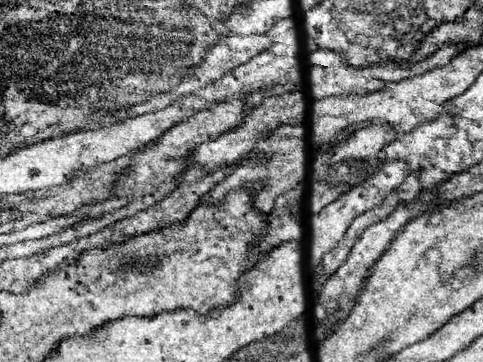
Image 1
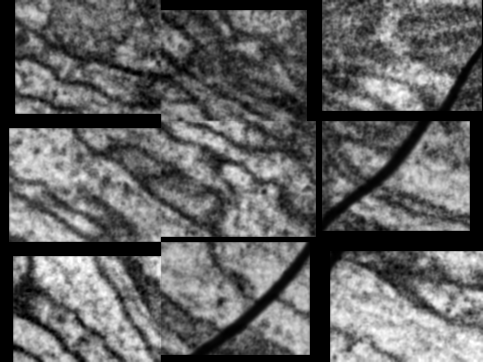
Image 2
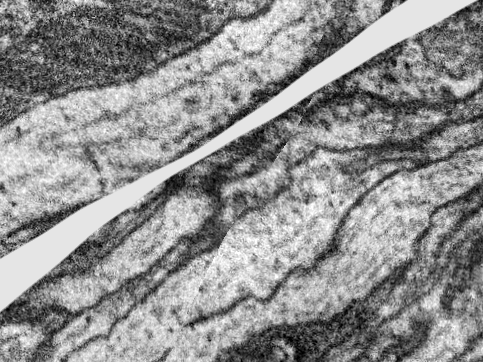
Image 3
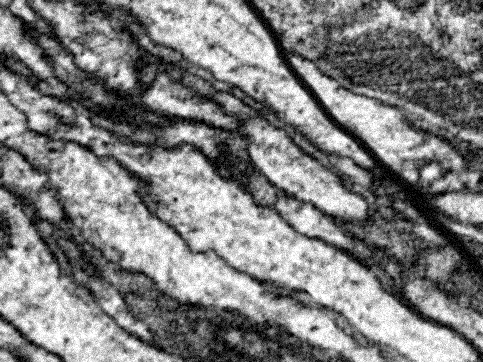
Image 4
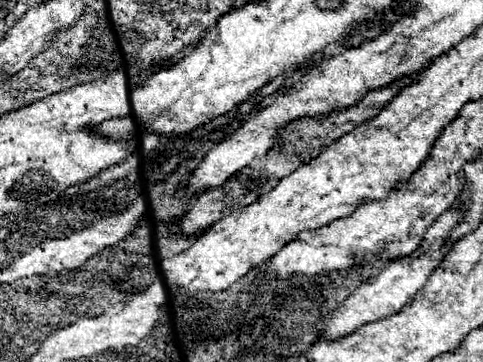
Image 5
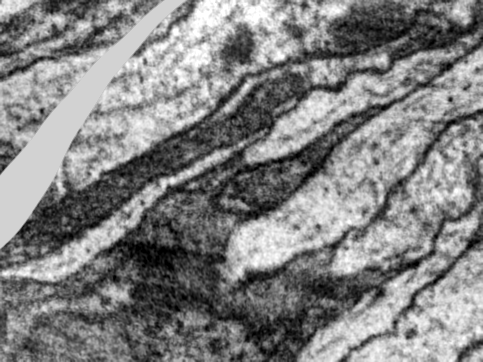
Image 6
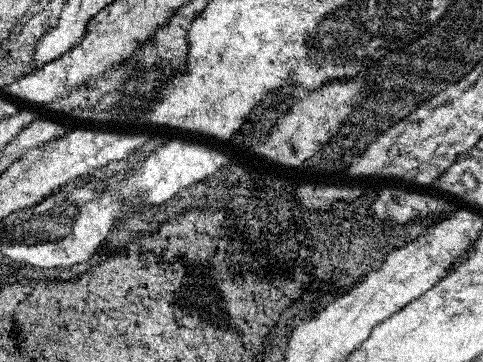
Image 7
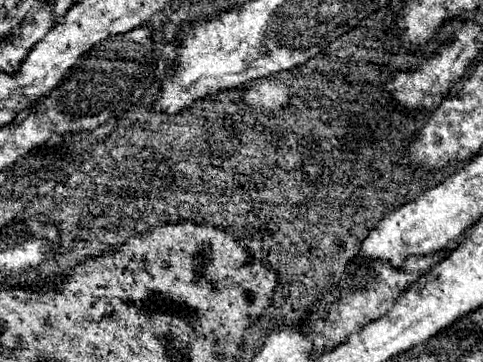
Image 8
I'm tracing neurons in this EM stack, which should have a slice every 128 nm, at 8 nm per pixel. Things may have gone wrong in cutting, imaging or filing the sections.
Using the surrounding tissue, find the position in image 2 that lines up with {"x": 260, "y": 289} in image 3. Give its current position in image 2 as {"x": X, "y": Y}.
{"x": 249, "y": 283}

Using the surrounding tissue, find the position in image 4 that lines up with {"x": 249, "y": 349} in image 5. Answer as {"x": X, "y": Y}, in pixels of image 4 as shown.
{"x": 217, "y": 343}

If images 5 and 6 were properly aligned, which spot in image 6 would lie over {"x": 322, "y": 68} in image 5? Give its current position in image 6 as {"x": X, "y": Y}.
{"x": 322, "y": 82}

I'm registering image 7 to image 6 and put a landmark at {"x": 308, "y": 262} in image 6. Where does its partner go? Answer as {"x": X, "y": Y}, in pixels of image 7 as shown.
{"x": 323, "y": 229}

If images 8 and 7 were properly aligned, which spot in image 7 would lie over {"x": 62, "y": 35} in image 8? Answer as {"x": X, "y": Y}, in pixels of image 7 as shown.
{"x": 101, "y": 46}

